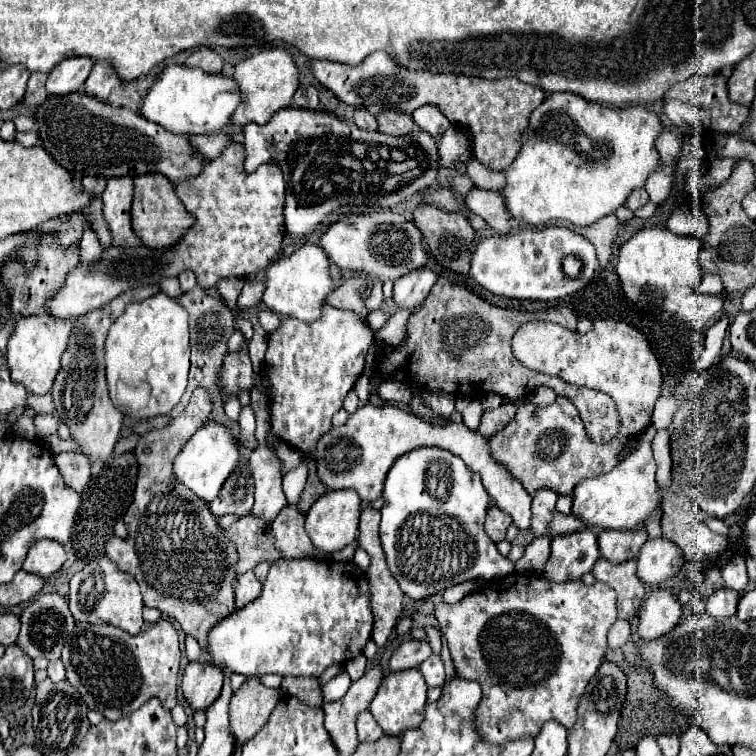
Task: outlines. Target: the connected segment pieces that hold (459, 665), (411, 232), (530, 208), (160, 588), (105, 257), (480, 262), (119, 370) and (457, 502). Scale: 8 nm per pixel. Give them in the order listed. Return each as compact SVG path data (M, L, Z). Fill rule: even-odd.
M518 574L516 582L512 580L506 578L500 586L490 588L490 594L472 592L456 604L440 602L434 612L440 632L448 640L456 674L482 684L484 698L478 706L476 720L480 736L492 744L504 744L528 734L536 736L548 720L572 728L578 700L604 660L608 648L606 634L616 622L616 592L604 582L586 586L580 580L568 580L558 584L542 574Z
M398 212L346 214L326 228L318 246L342 272L366 272L370 276L378 276L382 282L398 280L410 270L426 266L426 250L422 246L420 230Z
M562 92L550 94L530 116L526 132L520 136L520 152L508 168L504 168L506 182L500 190L504 206L512 220L528 226L546 226L556 220L568 220L576 226L590 226L602 216L614 214L634 188L642 188L648 174L658 166L658 152L654 140L662 130L660 118L642 108L610 108L606 104L588 102L578 94Z
M196 388L190 404L178 418L164 430L154 430L138 440L134 450L138 458L136 492L134 502L124 514L128 536L124 540L112 538L106 542L106 556L120 570L130 572L138 580L144 604L174 618L204 650L210 628L236 610L234 562L238 562L238 552L220 528L218 518L210 514L208 504L176 480L172 466L186 440L210 418L210 412L210 392Z
M230 142L222 154L202 166L202 172L198 176L180 180L174 190L176 196L182 200L184 208L194 216L194 226L190 226L176 244L164 248L164 250L150 250L150 248L104 248L102 258L94 262L92 266L78 266L70 272L66 278L64 288L58 296L48 304L48 312L52 316L62 316L68 320L74 320L78 316L84 316L86 312L104 308L110 304L118 294L138 288L140 284L158 284L162 278L180 276L182 270L192 270L198 276L198 284L202 288L212 288L220 276L240 276L246 278L258 270L264 270L278 254L280 246L286 236L284 228L284 178L276 164L262 164L256 172L244 174L243 162L245 150L242 144Z
M546 226L538 230L522 230L510 236L488 236L478 240L472 252L470 276L488 292L518 300L558 300L584 288L596 270L594 246L576 232L564 226ZM576 256L584 262L580 278L568 278L562 270L562 260Z
M160 292L160 294L156 294L156 296L152 296L152 298L146 298L144 302L134 302L134 304L128 304L126 306L126 312L114 322L110 326L110 332L108 332L108 338L106 338L106 344L104 344L104 348L106 348L106 380L108 380L108 392L110 392L110 400L112 400L112 404L122 412L122 414L126 414L126 416L130 416L132 420L146 420L146 418L152 418L152 416L166 416L166 414L170 414L170 410L180 402L180 398L182 398L182 394L184 394L184 390L186 390L186 380L188 380L188 370L190 370L190 340L188 340L188 312L174 300L174 298L168 298L164 292ZM118 382L126 382L126 384L140 384L140 382L146 382L148 386L150 386L150 398L148 398L148 402L144 404L144 402L140 402L138 400L138 394L134 396L130 396L130 394L124 394L124 396L128 396L128 400L130 400L130 404L126 404L126 398L118 398L118 390L116 390L116 386L118 386Z
M422 446L406 452L398 460L394 460L392 468L388 470L382 498L384 506L380 510L380 540L386 554L386 562L392 576L398 580L402 592L412 600L440 594L448 586L456 586L474 578L498 580L514 572L514 562L504 558L496 550L496 544L484 532L484 516L490 496L486 494L480 476L472 472L460 456L432 446Z

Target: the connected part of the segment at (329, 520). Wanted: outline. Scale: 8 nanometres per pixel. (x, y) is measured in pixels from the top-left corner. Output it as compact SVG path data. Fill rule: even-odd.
M334 490L334 492L322 494L312 504L310 512L306 514L306 532L312 540L312 544L326 554L334 554L334 552L340 552L342 548L346 548L358 536L360 508L362 508L362 500L352 490Z

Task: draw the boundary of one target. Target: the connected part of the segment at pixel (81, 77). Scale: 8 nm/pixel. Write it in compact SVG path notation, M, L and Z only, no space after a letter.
M66 58L54 70L48 74L46 80L46 92L56 94L56 96L66 96L72 92L78 92L88 74L92 72L96 60L94 58Z

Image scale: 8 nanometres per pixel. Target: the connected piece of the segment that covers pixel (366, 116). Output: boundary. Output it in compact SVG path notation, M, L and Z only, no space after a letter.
M356 108L354 110L354 124L358 126L358 128L378 128L378 122L376 122L376 116L374 114L370 114L368 110L364 110L364 108Z

